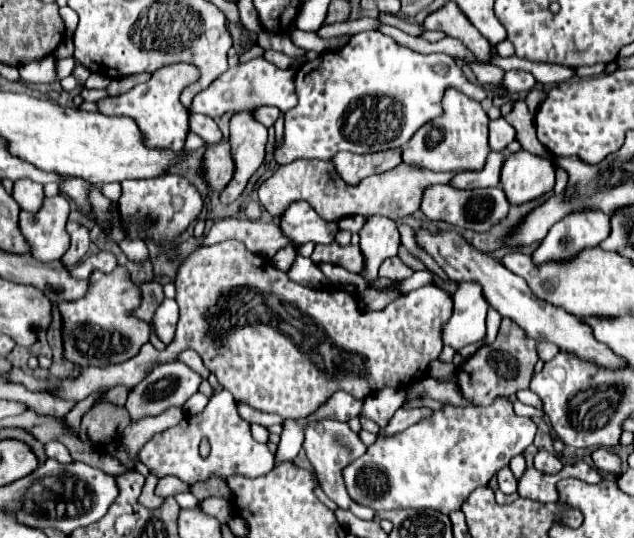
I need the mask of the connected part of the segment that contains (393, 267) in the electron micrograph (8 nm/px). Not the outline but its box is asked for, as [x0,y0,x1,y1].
[380,257,414,281]

